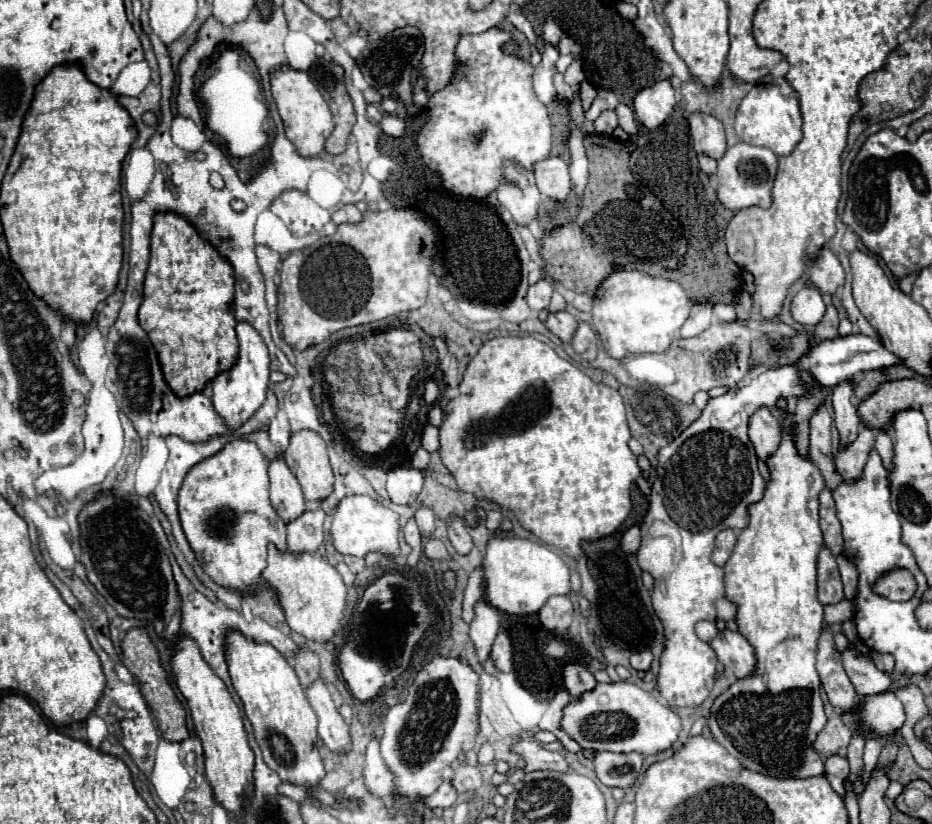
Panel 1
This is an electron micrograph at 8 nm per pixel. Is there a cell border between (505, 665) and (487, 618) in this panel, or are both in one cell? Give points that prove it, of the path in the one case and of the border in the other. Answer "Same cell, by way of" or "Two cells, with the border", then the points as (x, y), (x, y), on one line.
Two cells, with the border (490, 657), (493, 643), (495, 642), (495, 639), (497, 638), (499, 631), (502, 630)

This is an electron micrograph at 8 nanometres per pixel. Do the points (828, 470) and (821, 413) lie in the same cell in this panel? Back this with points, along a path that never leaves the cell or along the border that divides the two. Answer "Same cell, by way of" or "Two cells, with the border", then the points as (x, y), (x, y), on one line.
Same cell, by way of (814, 447), (824, 439)

